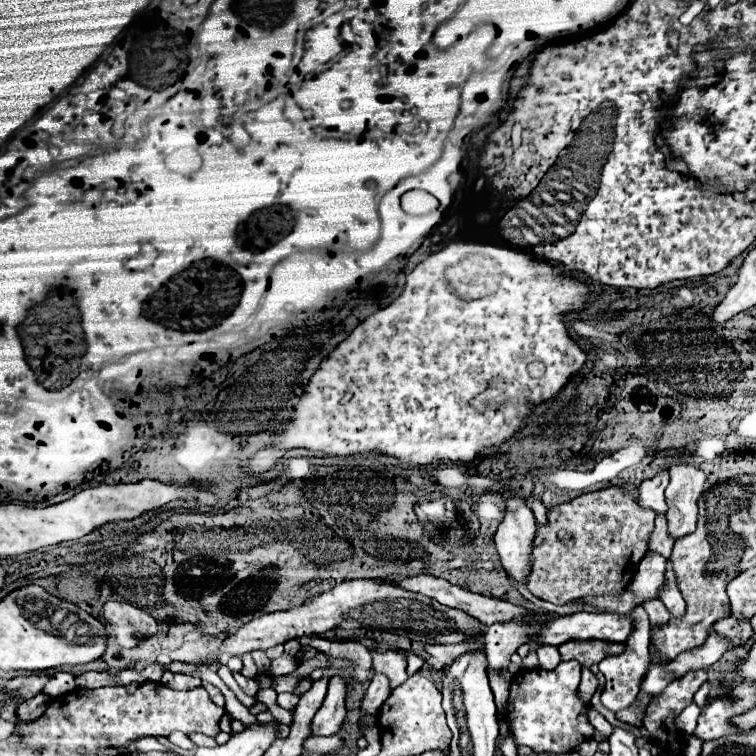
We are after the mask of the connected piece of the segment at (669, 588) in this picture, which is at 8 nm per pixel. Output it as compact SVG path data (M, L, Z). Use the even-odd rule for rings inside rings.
M667 564L667 586L665 586L665 592L661 594L661 600L663 600L663 604L667 606L667 610L673 616L683 616L683 612L685 612L685 600L679 594L675 576L671 572L671 564Z

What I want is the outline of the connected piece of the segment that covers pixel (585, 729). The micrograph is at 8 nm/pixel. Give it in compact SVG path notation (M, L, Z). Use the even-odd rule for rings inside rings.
M571 660L571 662L561 662L553 672L533 668L533 670L521 672L511 680L507 716L511 735L517 742L517 746L529 746L533 752L565 754L565 752L573 752L581 742L593 738L595 728L589 724L589 714L587 714L589 702L579 696L579 678L581 678L581 664L577 660Z

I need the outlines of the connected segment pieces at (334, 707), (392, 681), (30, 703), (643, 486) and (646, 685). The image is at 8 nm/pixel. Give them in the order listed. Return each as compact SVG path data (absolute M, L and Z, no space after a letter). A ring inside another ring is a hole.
M347 668L341 670L341 676L335 676L329 682L329 692L311 722L311 736L333 736L337 734L343 718L345 718L345 678Z
M371 652L373 670L377 674L385 674L389 678L389 686L397 688L405 682L407 656L403 652Z
M39 693L33 698L21 703L16 711L17 719L30 721L36 720L45 713L47 704L49 702L49 696Z
M661 472L653 480L645 480L639 484L639 506L645 510L653 510L655 514L665 514L667 504L665 504L665 488L669 484L669 474Z
M665 664L663 666L651 666L649 672L647 672L647 676L645 676L645 680L643 680L643 684L641 684L641 690L649 692L651 696L657 696L657 694L663 692L663 688L669 682L671 682L671 678L665 672Z

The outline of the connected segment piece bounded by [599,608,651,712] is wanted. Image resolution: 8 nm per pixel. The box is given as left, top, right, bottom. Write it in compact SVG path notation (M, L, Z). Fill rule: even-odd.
M635 608L631 618L635 618L635 626L633 626L633 632L627 640L625 652L621 656L607 656L599 663L599 672L605 676L605 692L601 696L601 702L611 712L619 712L635 700L635 696L639 692L639 680L643 680L643 672L647 672L647 668L651 664L651 660L647 660L651 632L649 616L647 616L645 608Z

